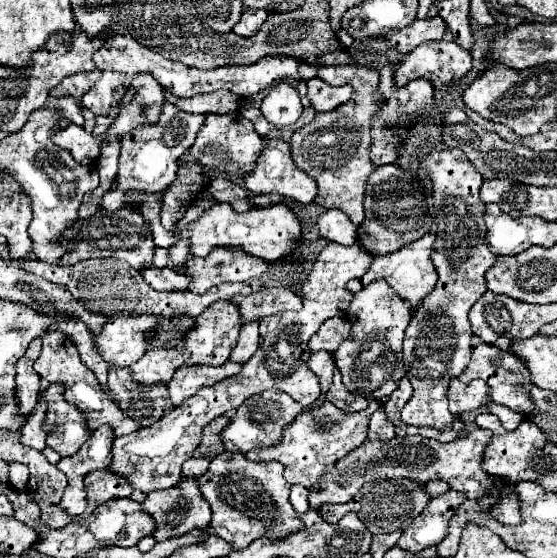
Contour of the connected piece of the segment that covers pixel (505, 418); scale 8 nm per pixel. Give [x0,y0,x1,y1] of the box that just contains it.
[489,402,523,430]

